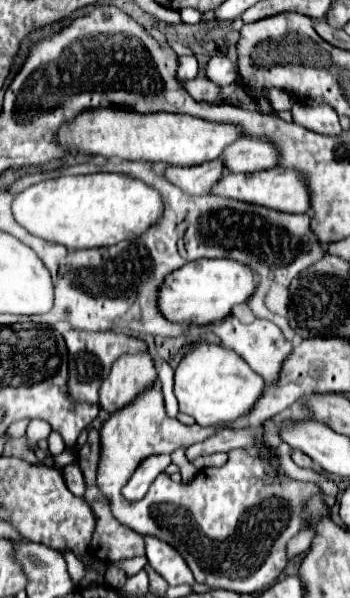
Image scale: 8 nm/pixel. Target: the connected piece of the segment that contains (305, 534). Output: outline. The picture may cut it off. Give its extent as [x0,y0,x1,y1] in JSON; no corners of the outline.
[288,527,314,560]

